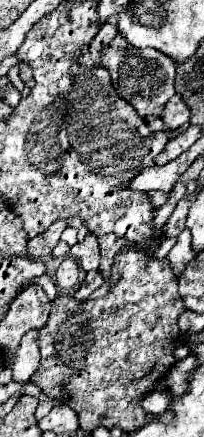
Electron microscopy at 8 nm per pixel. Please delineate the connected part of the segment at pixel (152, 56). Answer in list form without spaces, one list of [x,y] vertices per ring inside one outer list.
[[[103,47],[101,49],[101,67],[105,67],[111,75],[111,83],[119,97],[123,97],[129,105],[135,107],[135,111],[147,119],[147,117],[161,117],[165,103],[175,95],[175,61],[171,61],[167,55],[157,53],[157,49],[133,49],[131,61],[127,49],[113,49]]]

